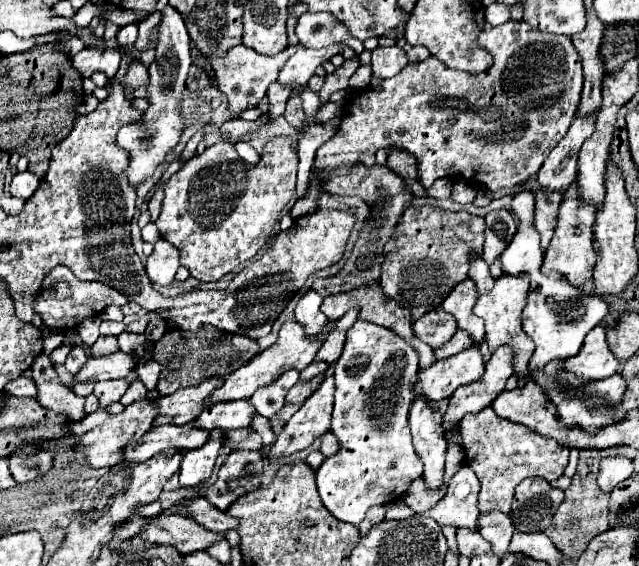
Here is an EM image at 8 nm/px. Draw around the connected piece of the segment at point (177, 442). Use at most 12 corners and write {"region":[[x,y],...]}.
{"region":[[170,424],[154,426],[126,460],[148,460],[168,448],[196,450],[208,430]]}

